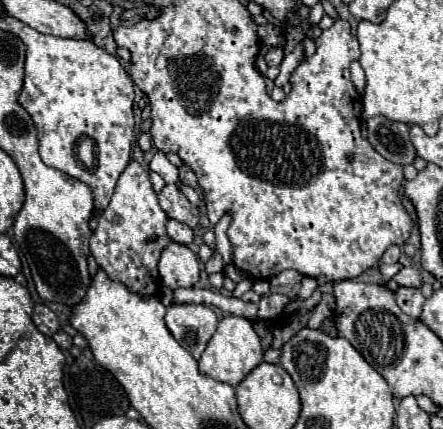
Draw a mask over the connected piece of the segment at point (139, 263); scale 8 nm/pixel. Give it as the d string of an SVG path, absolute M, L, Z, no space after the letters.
M131 161L121 173L111 203L103 211L97 229L91 237L91 253L111 281L125 285L131 293L143 299L161 295L161 277L157 263L163 249L171 243L167 231L167 215L159 207L157 193L151 187L149 173L137 161Z

